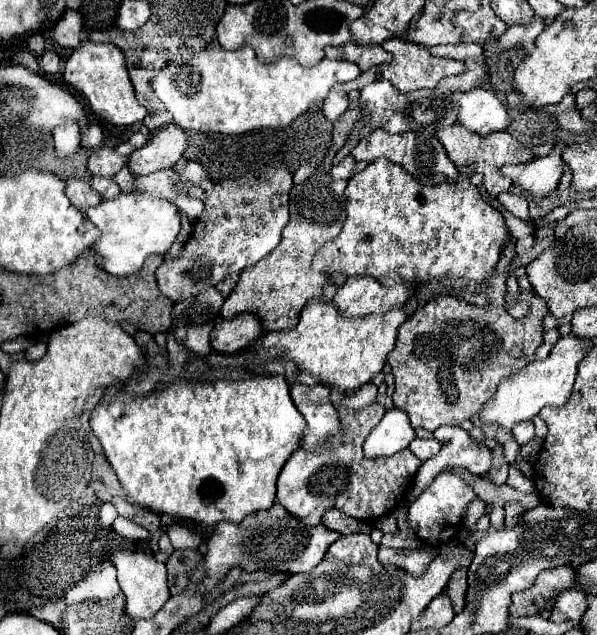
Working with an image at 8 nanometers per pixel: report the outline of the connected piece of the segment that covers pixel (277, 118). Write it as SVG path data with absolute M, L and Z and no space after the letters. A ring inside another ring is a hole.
M242 46L238 50L224 48L206 48L202 52L188 52L176 56L160 74L154 76L152 86L156 96L164 102L166 110L172 112L172 122L184 130L196 132L222 132L222 134L246 134L262 128L286 128L300 114L318 108L328 96L334 82L348 82L360 76L360 68L346 60L330 60L322 58L316 66L304 68L292 58L278 58L276 62L260 62L250 46Z

